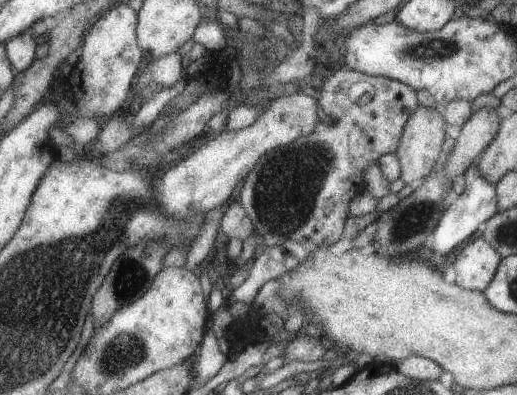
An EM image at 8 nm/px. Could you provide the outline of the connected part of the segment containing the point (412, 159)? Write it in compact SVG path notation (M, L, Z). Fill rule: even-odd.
M418 107L407 123L403 126L402 136L395 150L395 157L399 166L399 179L404 186L410 186L413 182L424 180L430 173L443 143L446 124L441 119L440 108L429 109Z

